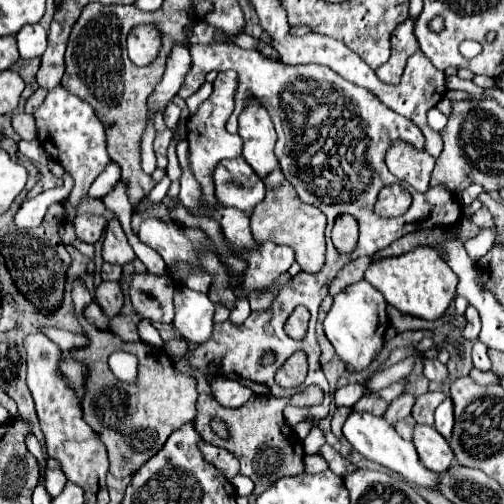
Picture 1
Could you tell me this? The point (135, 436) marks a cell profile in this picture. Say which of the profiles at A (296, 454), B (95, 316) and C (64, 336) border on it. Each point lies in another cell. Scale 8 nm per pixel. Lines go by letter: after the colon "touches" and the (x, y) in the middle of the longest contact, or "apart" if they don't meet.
A: touches (195, 407)
B: touches (89, 321)
C: touches (83, 347)

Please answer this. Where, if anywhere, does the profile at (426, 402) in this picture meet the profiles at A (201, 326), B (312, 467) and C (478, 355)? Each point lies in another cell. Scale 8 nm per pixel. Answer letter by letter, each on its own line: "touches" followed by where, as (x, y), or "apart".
A: apart
B: apart
C: apart

